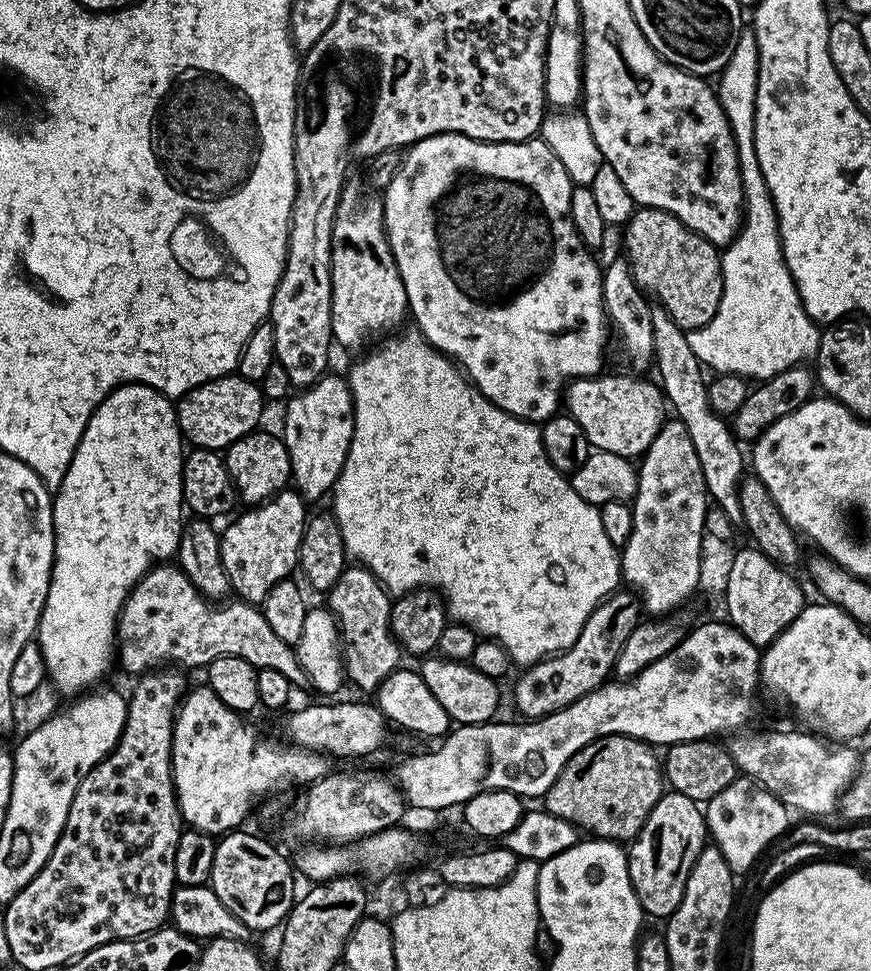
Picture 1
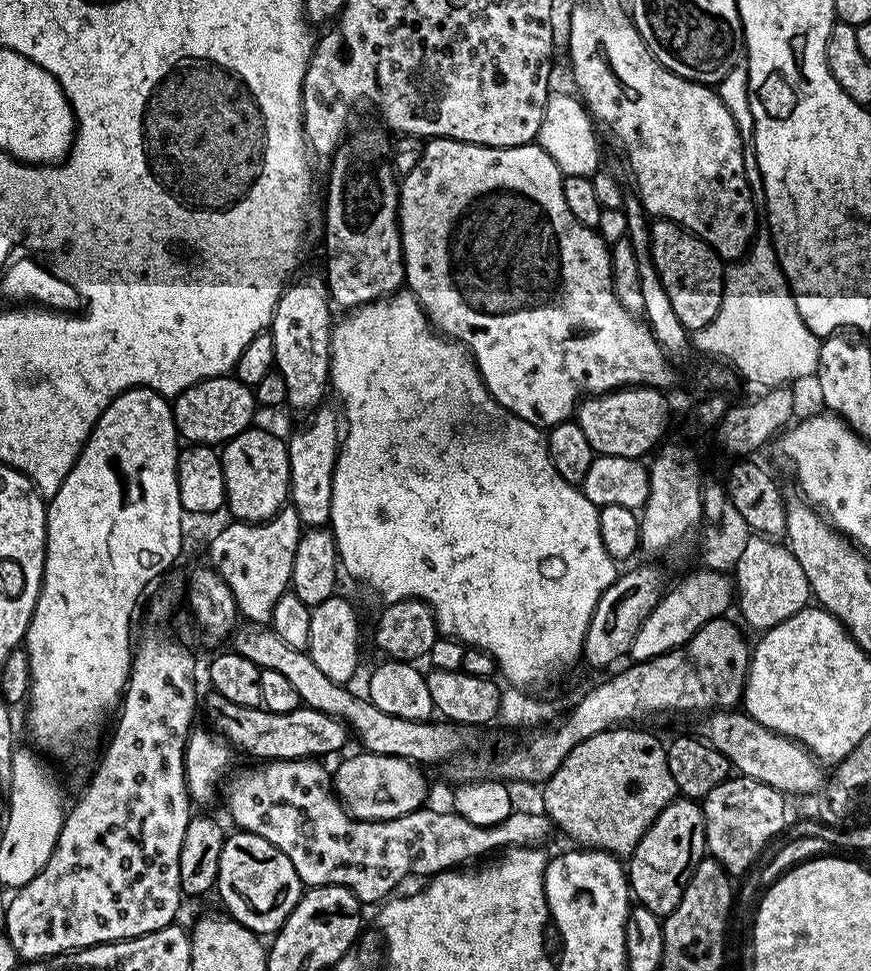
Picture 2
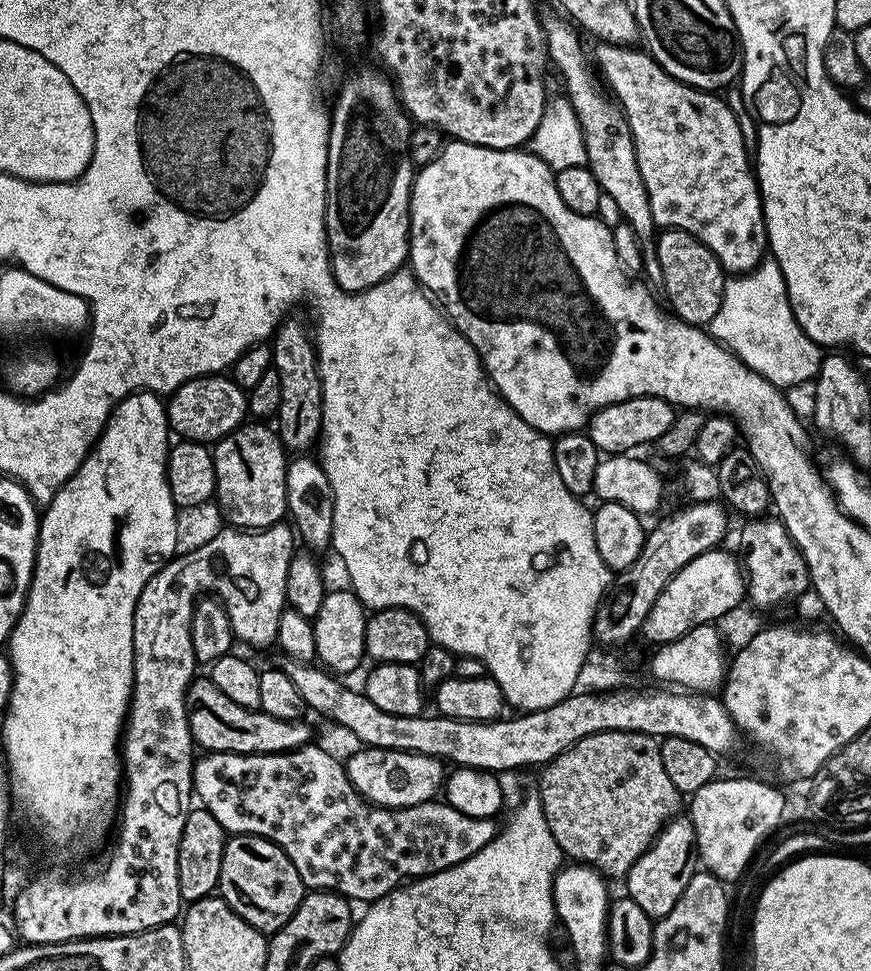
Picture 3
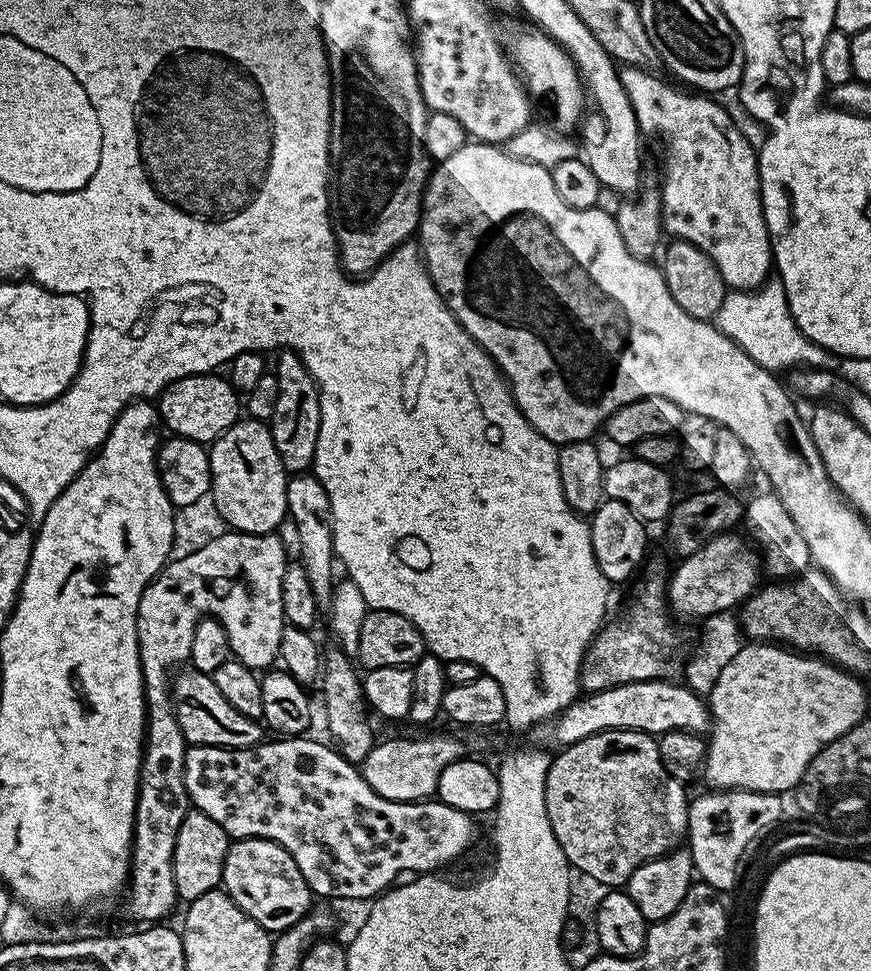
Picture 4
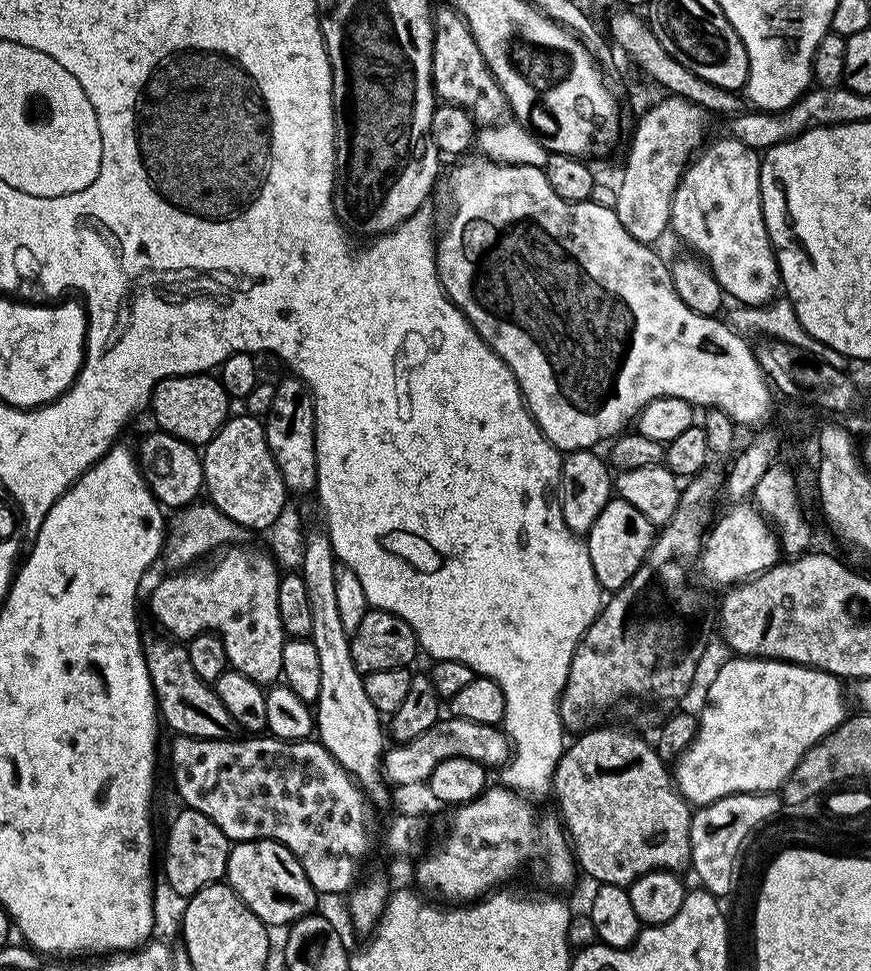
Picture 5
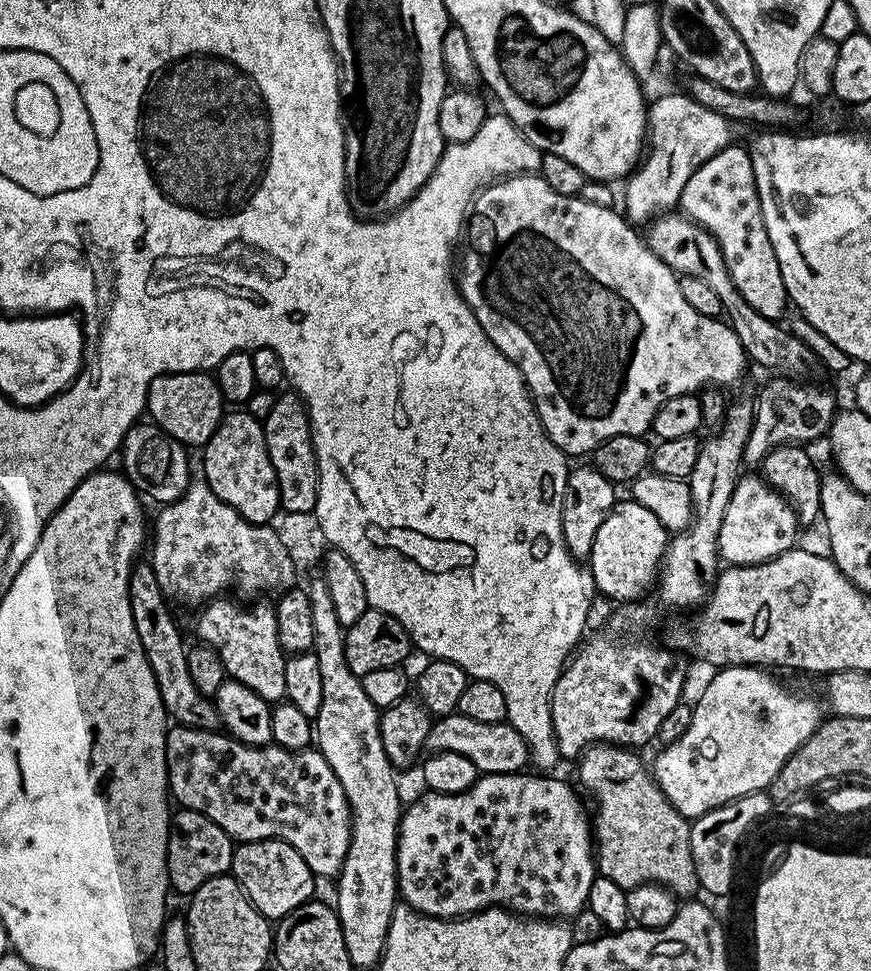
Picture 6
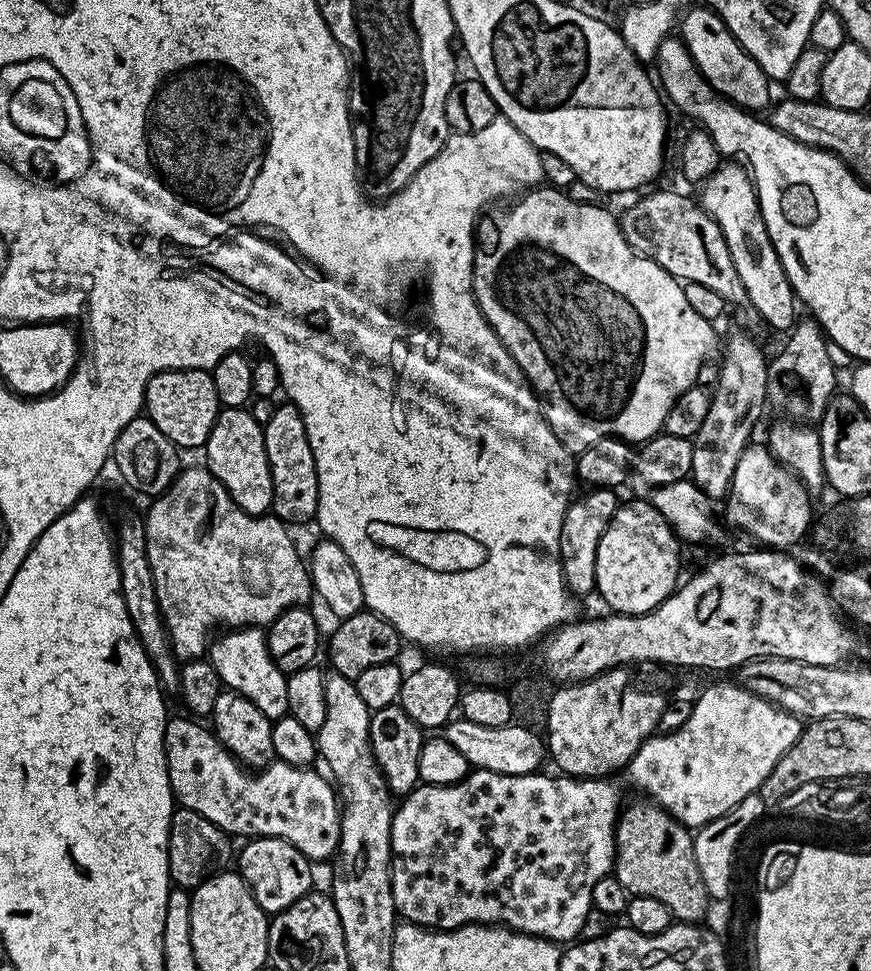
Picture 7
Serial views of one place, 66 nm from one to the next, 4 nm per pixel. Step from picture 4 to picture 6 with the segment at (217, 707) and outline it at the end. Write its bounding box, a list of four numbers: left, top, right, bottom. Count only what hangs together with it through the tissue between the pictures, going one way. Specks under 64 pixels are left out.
[128,562,221,732]

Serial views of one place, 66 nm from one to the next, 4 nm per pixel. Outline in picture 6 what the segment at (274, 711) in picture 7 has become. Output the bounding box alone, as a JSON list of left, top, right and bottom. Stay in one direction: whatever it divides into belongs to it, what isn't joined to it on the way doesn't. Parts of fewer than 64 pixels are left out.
[196,598,286,702]

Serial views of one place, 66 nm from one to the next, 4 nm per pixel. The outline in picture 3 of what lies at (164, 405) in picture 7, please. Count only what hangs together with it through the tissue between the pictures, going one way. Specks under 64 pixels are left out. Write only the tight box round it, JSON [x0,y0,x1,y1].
[166,374,248,442]

